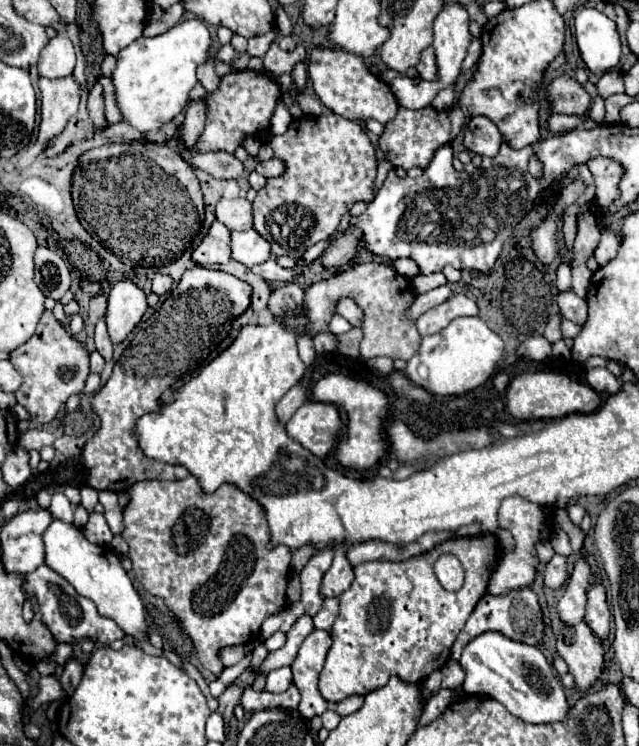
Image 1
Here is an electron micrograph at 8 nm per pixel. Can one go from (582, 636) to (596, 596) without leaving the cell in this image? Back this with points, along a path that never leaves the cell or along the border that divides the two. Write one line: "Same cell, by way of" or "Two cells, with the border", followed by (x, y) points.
Two cells, with the border (583, 622), (586, 623), (586, 625), (590, 627), (590, 631), (592, 631), (592, 633), (602, 641)

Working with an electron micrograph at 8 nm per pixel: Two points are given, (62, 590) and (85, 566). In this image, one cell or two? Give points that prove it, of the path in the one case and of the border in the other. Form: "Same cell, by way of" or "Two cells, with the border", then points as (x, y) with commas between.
Two cells, with the border (45, 564), (64, 577), (82, 597), (91, 599), (96, 604), (100, 615), (115, 621), (126, 632), (126, 635), (129, 636)

